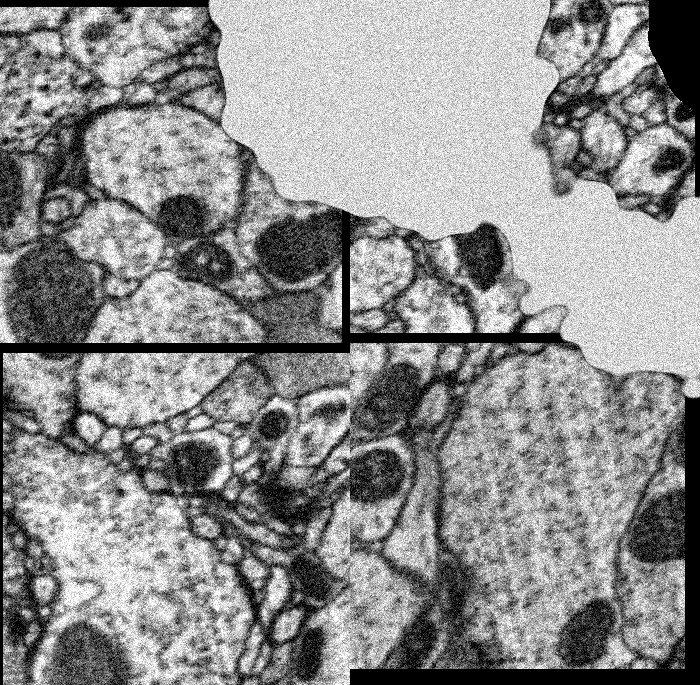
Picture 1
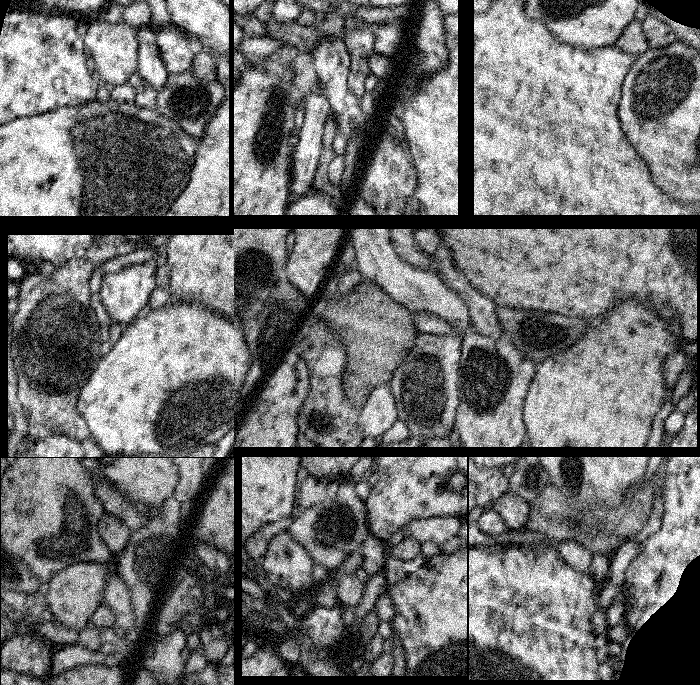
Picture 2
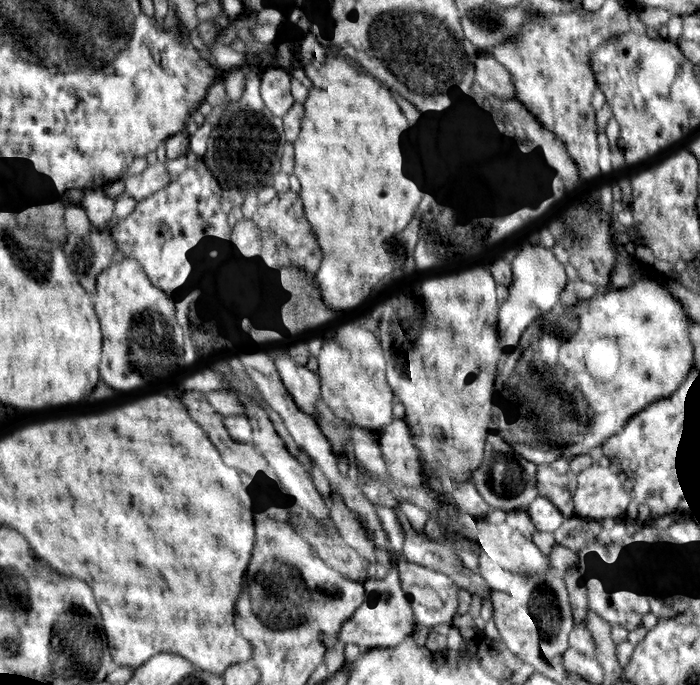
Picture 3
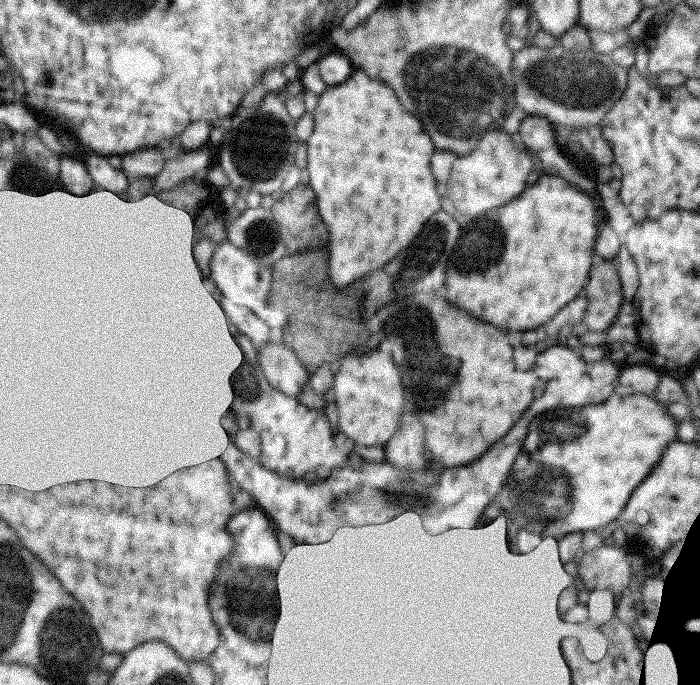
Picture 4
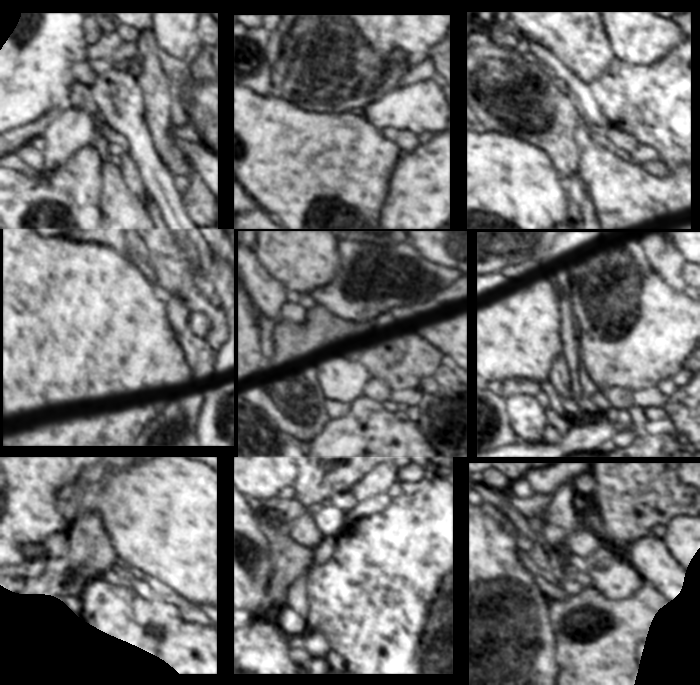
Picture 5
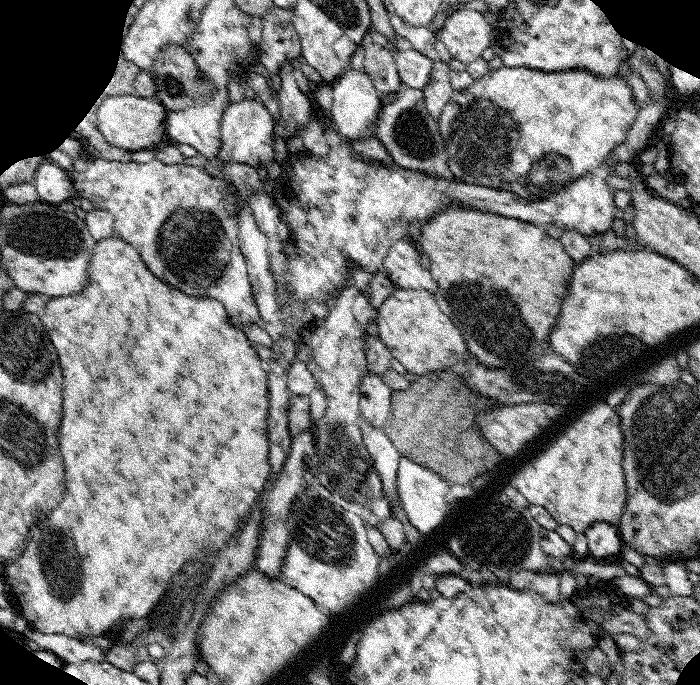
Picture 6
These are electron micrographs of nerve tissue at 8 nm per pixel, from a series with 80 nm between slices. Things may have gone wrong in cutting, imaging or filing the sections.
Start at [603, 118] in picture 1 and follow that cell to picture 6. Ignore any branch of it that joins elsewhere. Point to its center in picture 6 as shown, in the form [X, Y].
[247, 135]

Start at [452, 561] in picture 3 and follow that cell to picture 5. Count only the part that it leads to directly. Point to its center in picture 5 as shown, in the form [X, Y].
[153, 80]

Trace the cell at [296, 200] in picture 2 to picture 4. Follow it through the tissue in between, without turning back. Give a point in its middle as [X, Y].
[369, 397]

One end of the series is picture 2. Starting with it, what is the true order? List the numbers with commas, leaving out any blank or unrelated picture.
2, 5, 3, 6, 4, 1

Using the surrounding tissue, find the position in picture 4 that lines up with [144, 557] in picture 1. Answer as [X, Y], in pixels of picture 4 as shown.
[190, 68]

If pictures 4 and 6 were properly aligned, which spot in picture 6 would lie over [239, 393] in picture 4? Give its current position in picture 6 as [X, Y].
[327, 427]

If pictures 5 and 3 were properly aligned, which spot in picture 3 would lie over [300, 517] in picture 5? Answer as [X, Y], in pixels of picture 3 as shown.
[94, 236]

